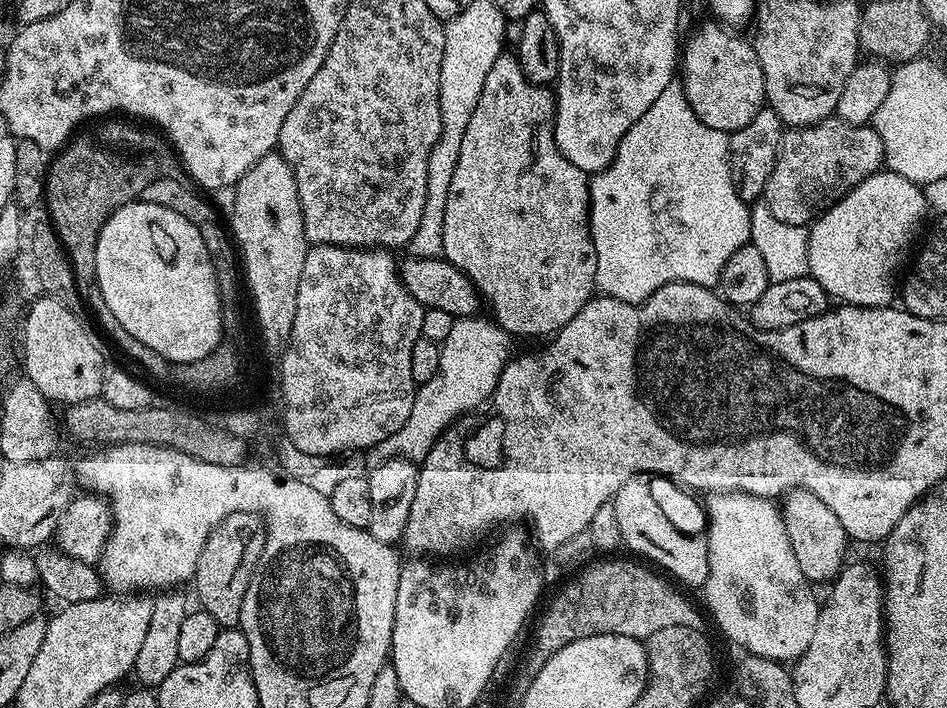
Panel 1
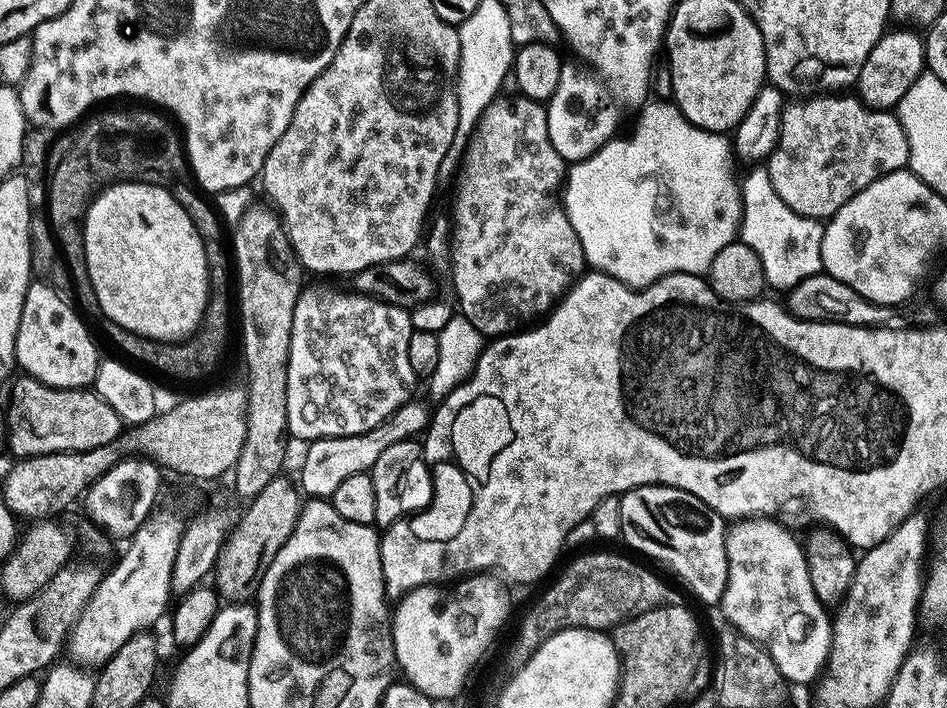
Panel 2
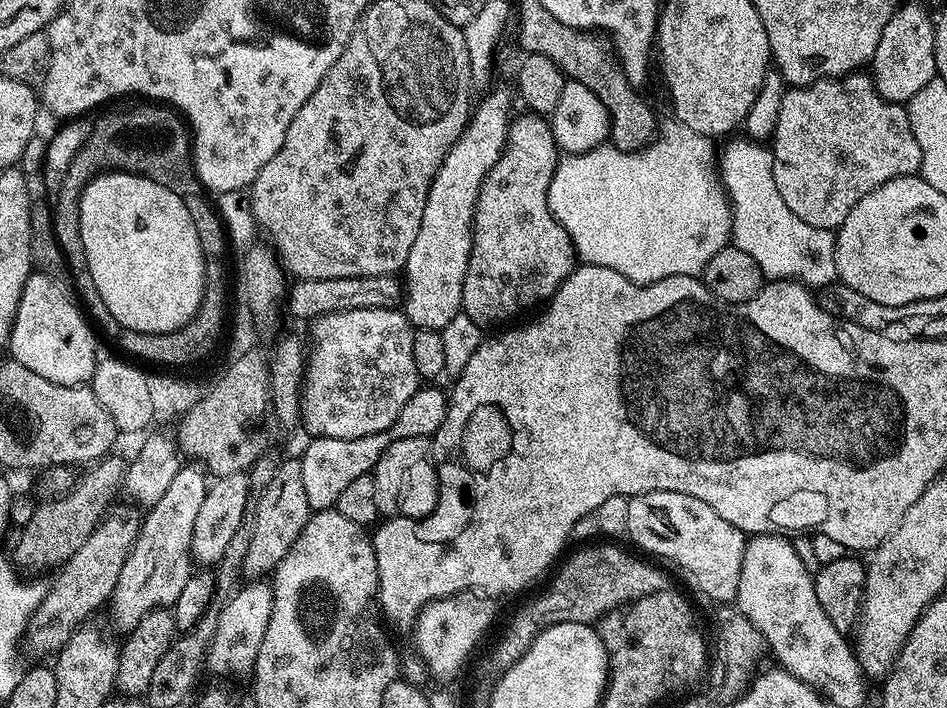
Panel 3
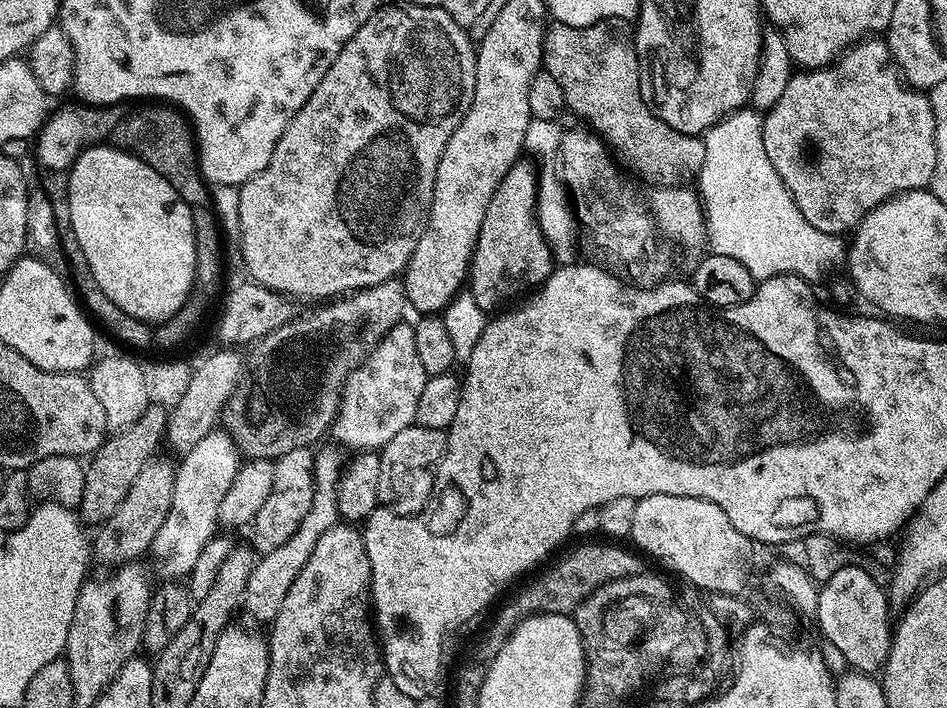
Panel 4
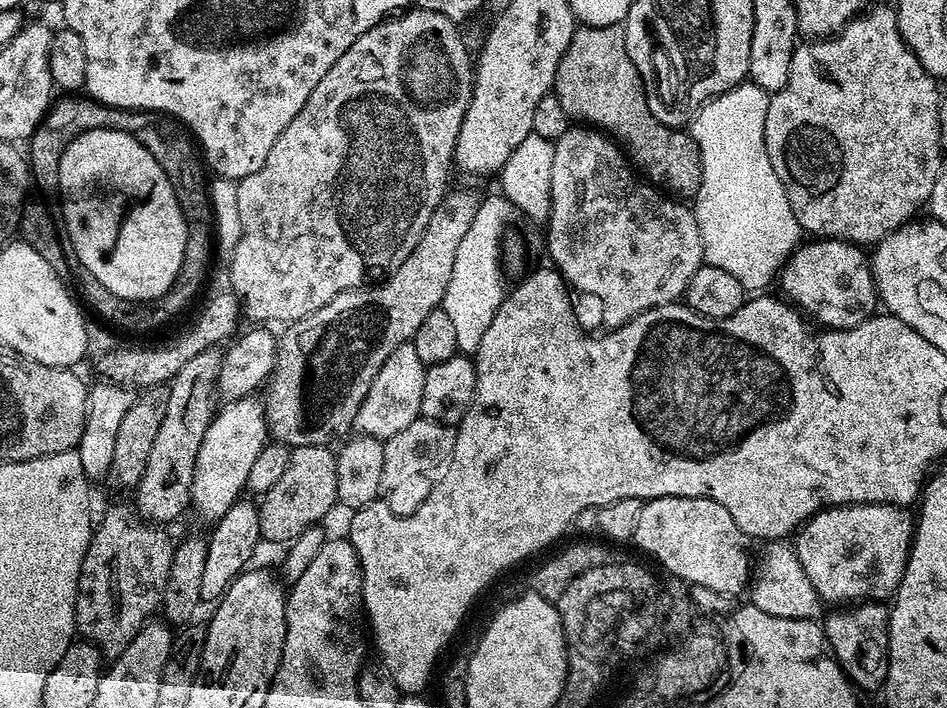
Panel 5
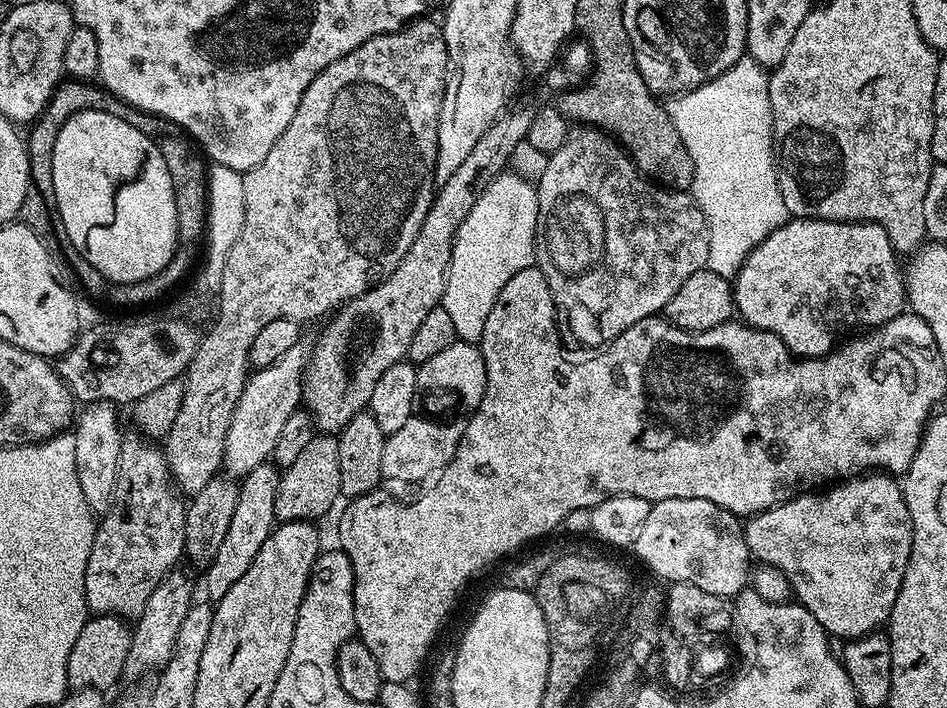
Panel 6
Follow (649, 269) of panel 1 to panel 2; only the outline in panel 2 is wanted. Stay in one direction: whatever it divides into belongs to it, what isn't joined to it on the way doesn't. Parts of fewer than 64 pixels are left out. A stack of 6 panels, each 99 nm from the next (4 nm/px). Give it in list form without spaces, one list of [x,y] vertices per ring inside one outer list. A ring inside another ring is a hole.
[[[667,99],[645,103],[639,109],[640,117],[632,128],[632,133],[625,140],[613,138],[603,144],[593,156],[585,160],[575,161],[567,169],[566,187],[562,192],[562,203],[568,212],[570,222],[582,242],[585,261],[595,271],[603,272],[606,276],[613,276],[618,282],[627,284],[637,290],[649,288],[656,280],[662,279],[675,272],[690,272],[693,274],[707,273],[712,265],[712,259],[722,250],[722,246],[733,243],[737,239],[736,231],[740,228],[740,188],[736,185],[736,176],[732,173],[732,160],[734,161],[734,148],[727,135],[718,132],[707,132],[704,128],[694,126],[682,114],[682,110],[674,102]],[[767,167],[755,168],[758,169],[744,180],[744,225],[740,228],[739,239],[762,258],[767,287],[787,290],[821,271],[820,242],[824,230],[817,221],[809,216],[799,216],[778,198]]]

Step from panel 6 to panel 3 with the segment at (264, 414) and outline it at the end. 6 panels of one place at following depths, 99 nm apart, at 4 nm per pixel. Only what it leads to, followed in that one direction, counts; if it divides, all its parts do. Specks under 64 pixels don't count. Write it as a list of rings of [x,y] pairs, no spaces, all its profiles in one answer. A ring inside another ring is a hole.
[[[186,464],[180,468],[169,489],[156,504],[151,505],[146,520],[144,518],[139,527],[136,542],[110,599],[114,616],[123,630],[136,628],[138,622],[157,607],[173,607],[186,588],[186,582],[194,574],[191,554],[193,532],[205,502],[208,478],[199,465],[193,465]]]

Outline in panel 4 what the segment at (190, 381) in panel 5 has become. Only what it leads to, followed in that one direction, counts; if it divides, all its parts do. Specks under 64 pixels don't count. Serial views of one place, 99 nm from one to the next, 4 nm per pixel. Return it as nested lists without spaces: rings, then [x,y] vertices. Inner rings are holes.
[[[153,458],[134,480],[130,491],[122,504],[110,519],[97,531],[98,538],[93,541],[92,548],[100,561],[108,564],[106,566],[119,566],[121,564],[133,563],[149,551],[154,542],[154,536],[166,520],[166,514],[171,508],[171,499],[174,493],[176,468],[168,460]]]

